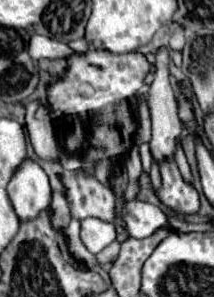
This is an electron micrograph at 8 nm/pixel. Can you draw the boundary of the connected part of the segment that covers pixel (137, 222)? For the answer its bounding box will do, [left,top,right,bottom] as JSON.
[117,199,171,239]

